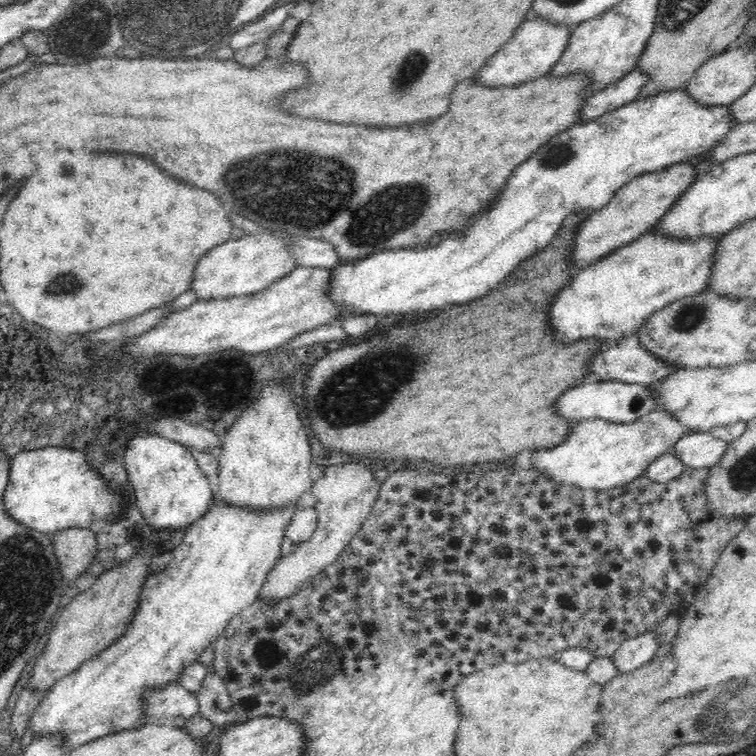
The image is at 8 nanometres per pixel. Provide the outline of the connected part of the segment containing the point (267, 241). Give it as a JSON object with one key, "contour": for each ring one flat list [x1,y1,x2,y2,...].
{"contour":[[266,232,260,235,244,235,238,239,230,239,217,247,211,248,196,264,191,289,197,294,198,301,226,299,232,296,248,296,260,292,274,284,277,280,290,274,296,268,291,255,291,238,284,232]]}

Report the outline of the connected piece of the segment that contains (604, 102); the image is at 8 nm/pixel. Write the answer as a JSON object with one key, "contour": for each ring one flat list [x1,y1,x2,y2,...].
{"contour":[[632,69,620,80,588,96,579,110,579,119,576,123,590,122,604,113,636,100,646,81,647,74,641,70]]}

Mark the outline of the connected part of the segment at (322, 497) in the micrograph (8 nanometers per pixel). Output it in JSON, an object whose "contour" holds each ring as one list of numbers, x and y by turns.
{"contour":[[358,462,324,467,323,477,313,482,311,488,318,517,317,529,306,542,294,544,294,549,290,554,280,556,278,563,267,574,257,598,263,602,284,600,296,594,304,584,308,584,326,566,330,566,356,536,358,529,374,506,374,501,378,498,380,487,381,482,376,481,374,470]]}

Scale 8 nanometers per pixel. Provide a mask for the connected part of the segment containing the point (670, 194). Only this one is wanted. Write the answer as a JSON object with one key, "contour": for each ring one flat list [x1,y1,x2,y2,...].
{"contour":[[686,161,678,162,658,172,636,176,619,188,606,206,594,211,578,226,571,252,572,265,576,268,585,267,622,245,630,244,634,239,650,233,658,220,662,220,662,216,670,212,674,202,697,179,697,171,695,166]]}

